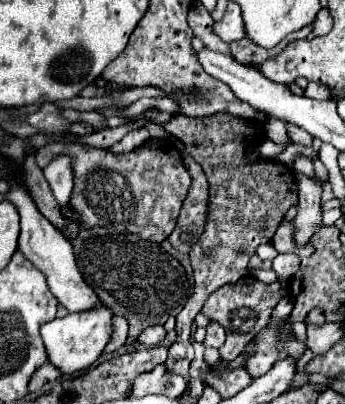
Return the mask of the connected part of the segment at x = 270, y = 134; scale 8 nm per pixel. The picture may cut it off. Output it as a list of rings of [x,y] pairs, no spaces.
[[[271,117],[266,125],[267,137],[278,145],[287,146],[291,139],[285,128],[286,122],[276,117]]]

